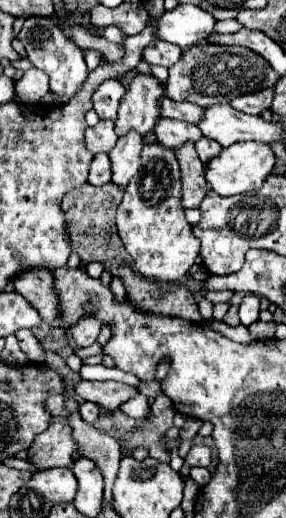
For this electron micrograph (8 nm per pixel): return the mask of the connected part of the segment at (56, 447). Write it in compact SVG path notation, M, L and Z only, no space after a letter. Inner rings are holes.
M55 419L47 431L39 433L33 445L27 449L27 461L37 469L51 469L51 467L71 467L75 441L71 437L71 427L65 419Z

